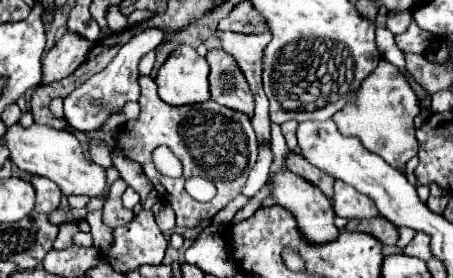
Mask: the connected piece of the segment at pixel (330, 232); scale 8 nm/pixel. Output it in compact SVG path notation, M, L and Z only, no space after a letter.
M285 171L285 173L279 173L273 179L271 189L273 189L273 195L271 197L275 197L277 203L281 207L289 209L291 215L297 219L297 231L301 231L301 237L305 237L307 243L321 245L325 241L337 239L339 229L333 225L333 219L335 219L333 205L331 205L331 201L325 195L321 195L321 191L317 187L313 187L311 183L307 183L299 175L293 175L291 171Z

